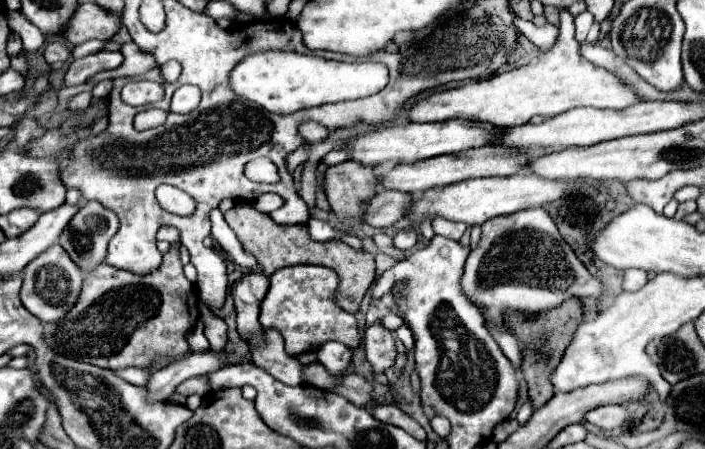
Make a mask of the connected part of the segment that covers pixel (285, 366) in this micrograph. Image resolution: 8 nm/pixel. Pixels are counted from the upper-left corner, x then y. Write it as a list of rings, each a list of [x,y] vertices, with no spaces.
[[[263,328],[263,332],[265,332],[263,344],[259,344],[259,346],[249,344],[253,364],[263,368],[265,372],[269,372],[273,378],[281,380],[283,384],[289,384],[289,386],[303,384],[301,362],[295,356],[285,354],[281,334],[277,330],[269,330],[269,328]]]

